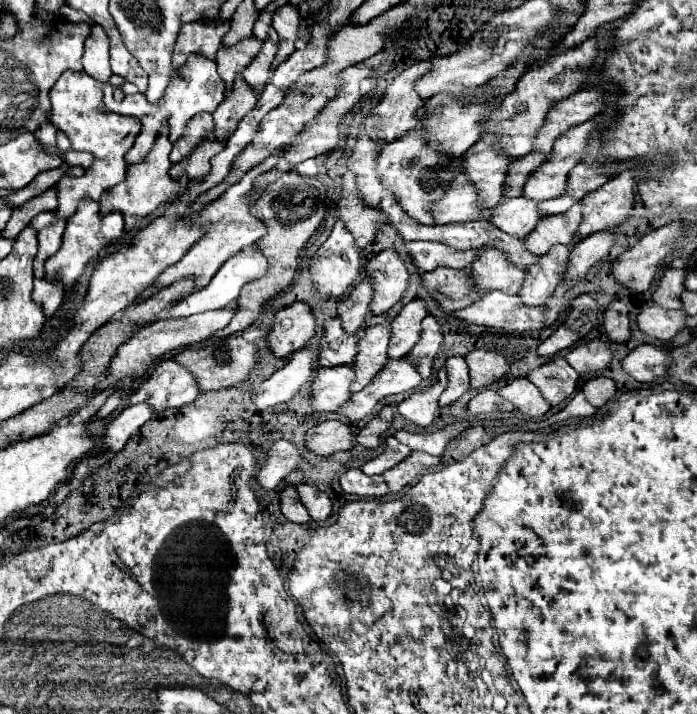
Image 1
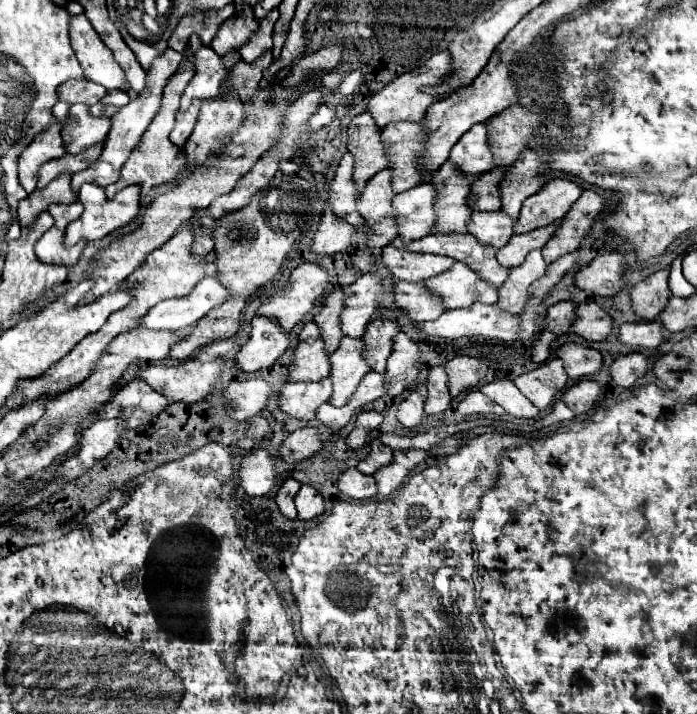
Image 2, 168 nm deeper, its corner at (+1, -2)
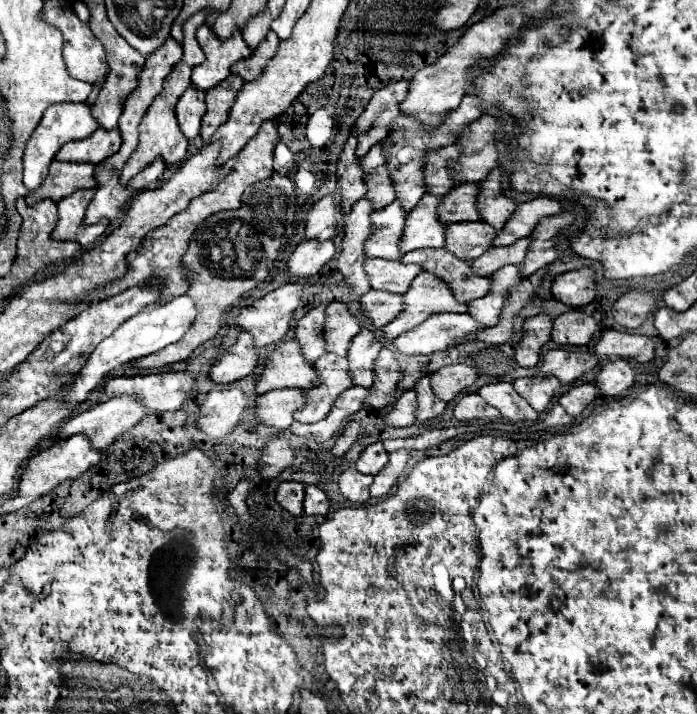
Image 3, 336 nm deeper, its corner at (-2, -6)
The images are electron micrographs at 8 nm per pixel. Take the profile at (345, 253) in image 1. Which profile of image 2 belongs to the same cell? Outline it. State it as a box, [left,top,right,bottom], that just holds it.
[257,263,327,331]

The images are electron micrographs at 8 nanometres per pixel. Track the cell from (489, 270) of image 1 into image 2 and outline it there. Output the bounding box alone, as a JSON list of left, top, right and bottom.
[423,261,499,309]

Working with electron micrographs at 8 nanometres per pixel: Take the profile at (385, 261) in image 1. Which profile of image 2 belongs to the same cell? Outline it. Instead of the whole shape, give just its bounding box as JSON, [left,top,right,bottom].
[341,273,385,337]

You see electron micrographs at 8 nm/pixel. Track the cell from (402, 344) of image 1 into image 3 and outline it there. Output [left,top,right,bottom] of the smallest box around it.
[346,327,382,387]

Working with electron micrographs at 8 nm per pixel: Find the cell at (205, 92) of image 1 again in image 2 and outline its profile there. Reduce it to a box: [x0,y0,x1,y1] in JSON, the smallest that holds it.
[181,35,241,109]

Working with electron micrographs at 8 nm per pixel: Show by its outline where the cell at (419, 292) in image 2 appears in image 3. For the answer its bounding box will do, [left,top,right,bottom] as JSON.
[360,289,402,329]

